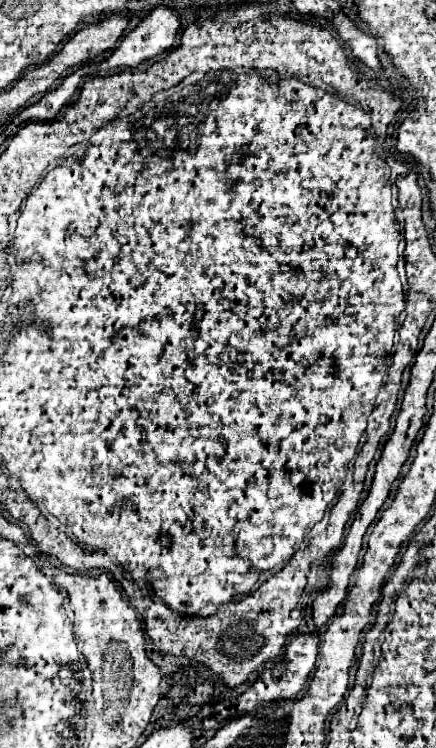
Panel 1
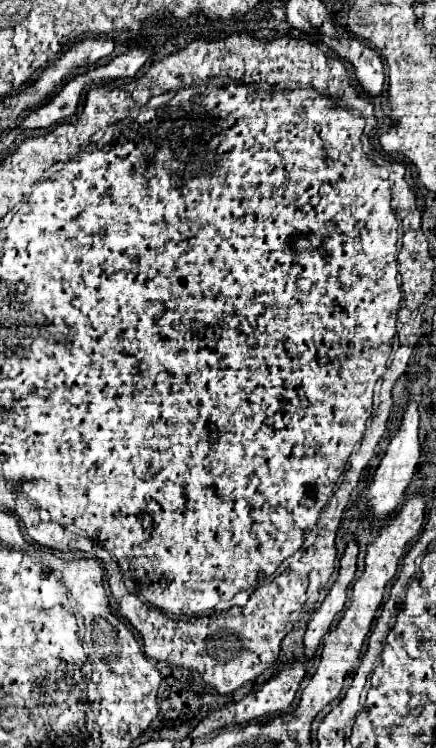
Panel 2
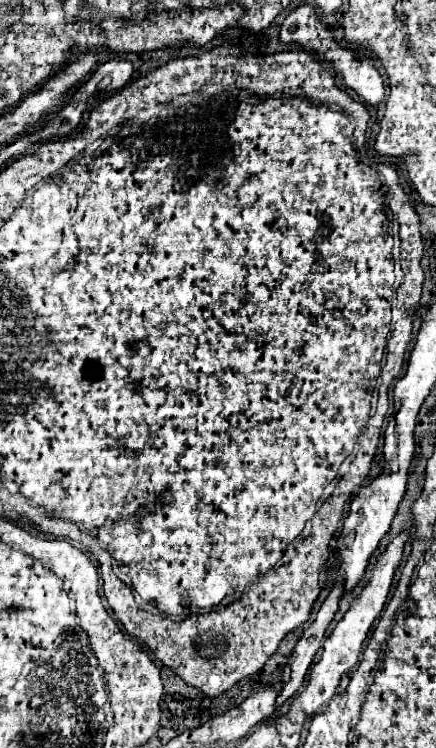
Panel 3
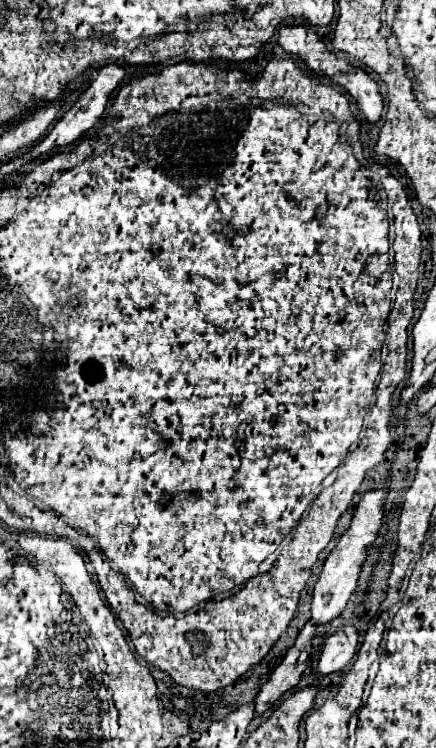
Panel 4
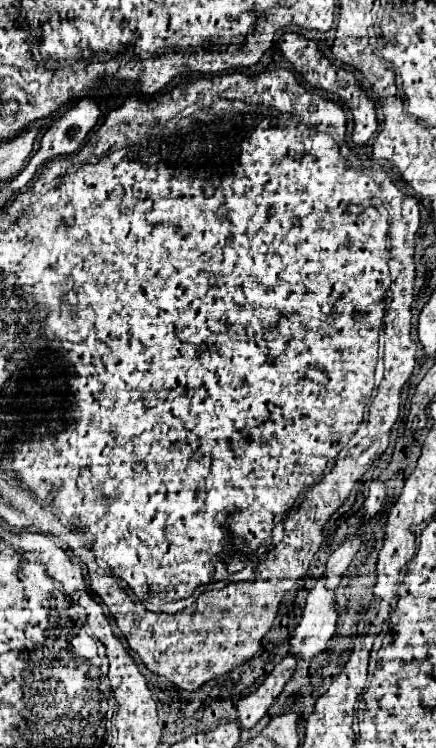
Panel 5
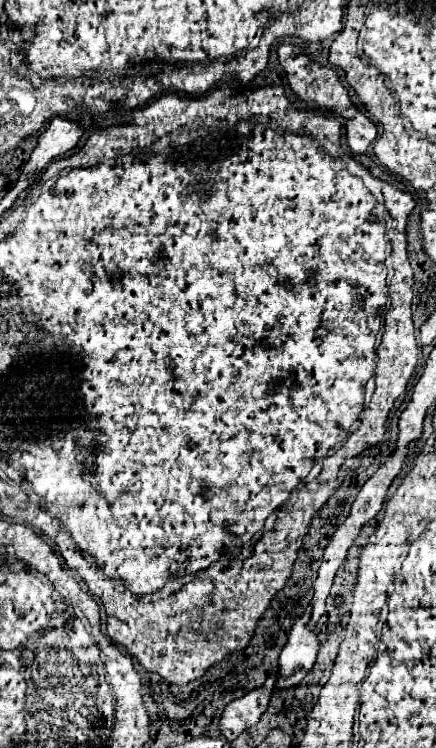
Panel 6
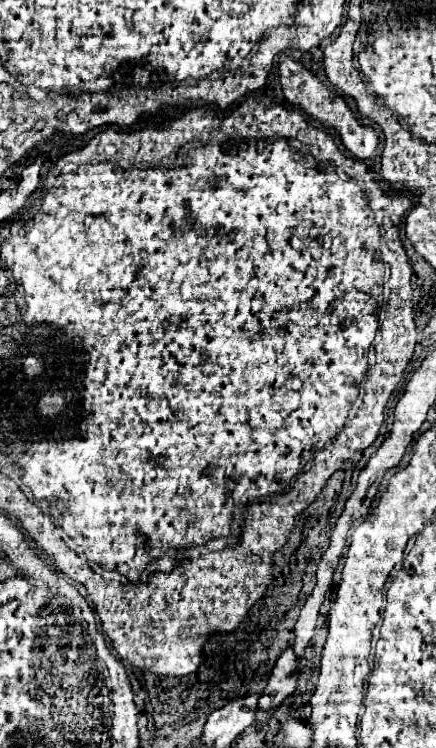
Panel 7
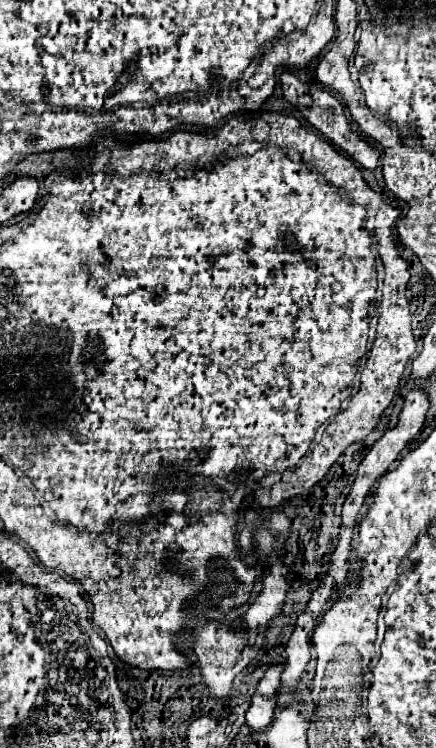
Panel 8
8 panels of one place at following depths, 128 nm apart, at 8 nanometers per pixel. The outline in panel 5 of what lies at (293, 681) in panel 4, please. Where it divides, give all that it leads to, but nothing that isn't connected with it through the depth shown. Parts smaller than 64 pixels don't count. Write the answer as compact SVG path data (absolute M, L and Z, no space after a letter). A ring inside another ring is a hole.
M288 654L250 696L246 696L238 702L236 720L242 730L256 726L256 722L268 712L268 708L272 706L276 696L282 692L284 684L290 680L294 668L296 668L296 658Z

